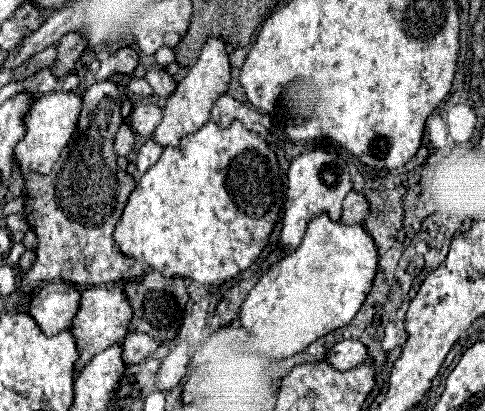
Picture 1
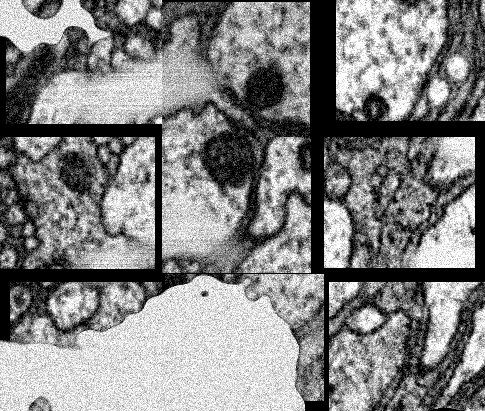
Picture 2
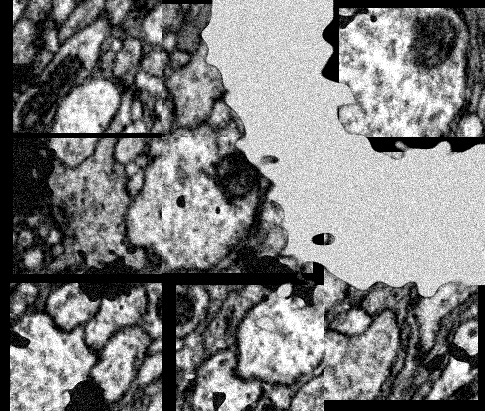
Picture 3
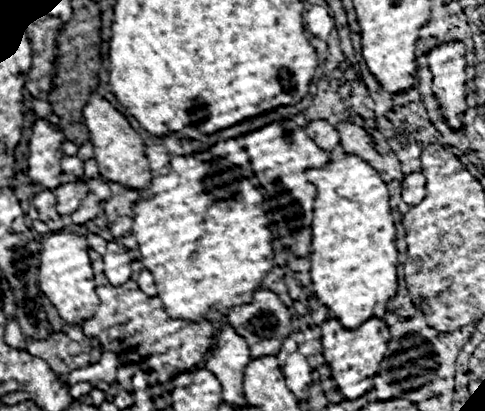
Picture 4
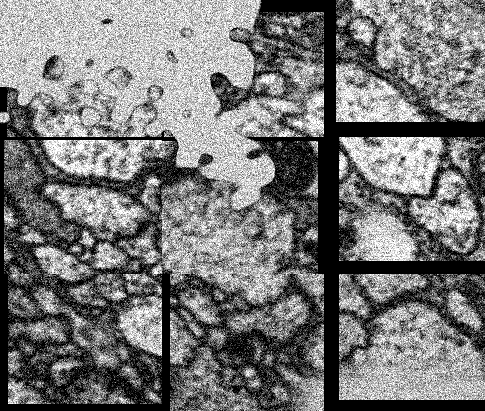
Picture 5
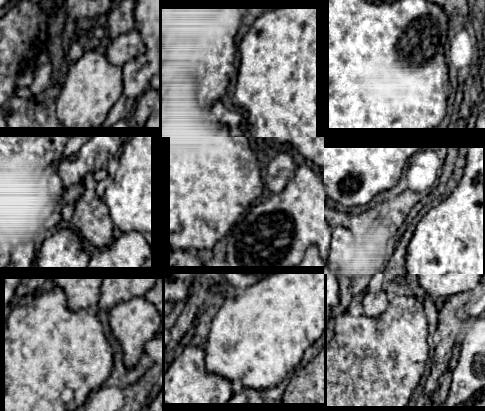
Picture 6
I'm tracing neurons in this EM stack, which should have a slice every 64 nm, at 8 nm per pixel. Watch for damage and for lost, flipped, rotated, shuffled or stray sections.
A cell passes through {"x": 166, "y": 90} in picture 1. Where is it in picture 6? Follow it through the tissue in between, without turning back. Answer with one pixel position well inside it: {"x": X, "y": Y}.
{"x": 126, "y": 49}

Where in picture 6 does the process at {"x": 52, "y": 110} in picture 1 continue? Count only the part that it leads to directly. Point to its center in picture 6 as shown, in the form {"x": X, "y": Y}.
{"x": 93, "y": 86}

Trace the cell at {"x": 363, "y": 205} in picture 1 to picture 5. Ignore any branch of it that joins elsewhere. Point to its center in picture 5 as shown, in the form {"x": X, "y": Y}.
{"x": 275, "y": 84}

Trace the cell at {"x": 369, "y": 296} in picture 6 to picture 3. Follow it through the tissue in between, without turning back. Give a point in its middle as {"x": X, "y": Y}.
{"x": 355, "y": 322}

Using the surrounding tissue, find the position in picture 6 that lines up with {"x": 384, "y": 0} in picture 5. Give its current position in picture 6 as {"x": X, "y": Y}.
{"x": 403, "y": 331}

